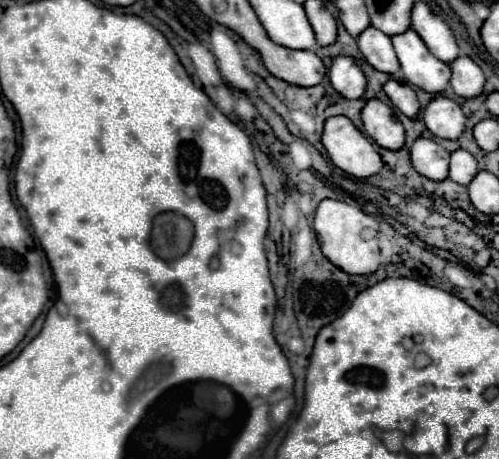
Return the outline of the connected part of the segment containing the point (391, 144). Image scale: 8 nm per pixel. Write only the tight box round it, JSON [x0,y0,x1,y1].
[363,99,405,151]

